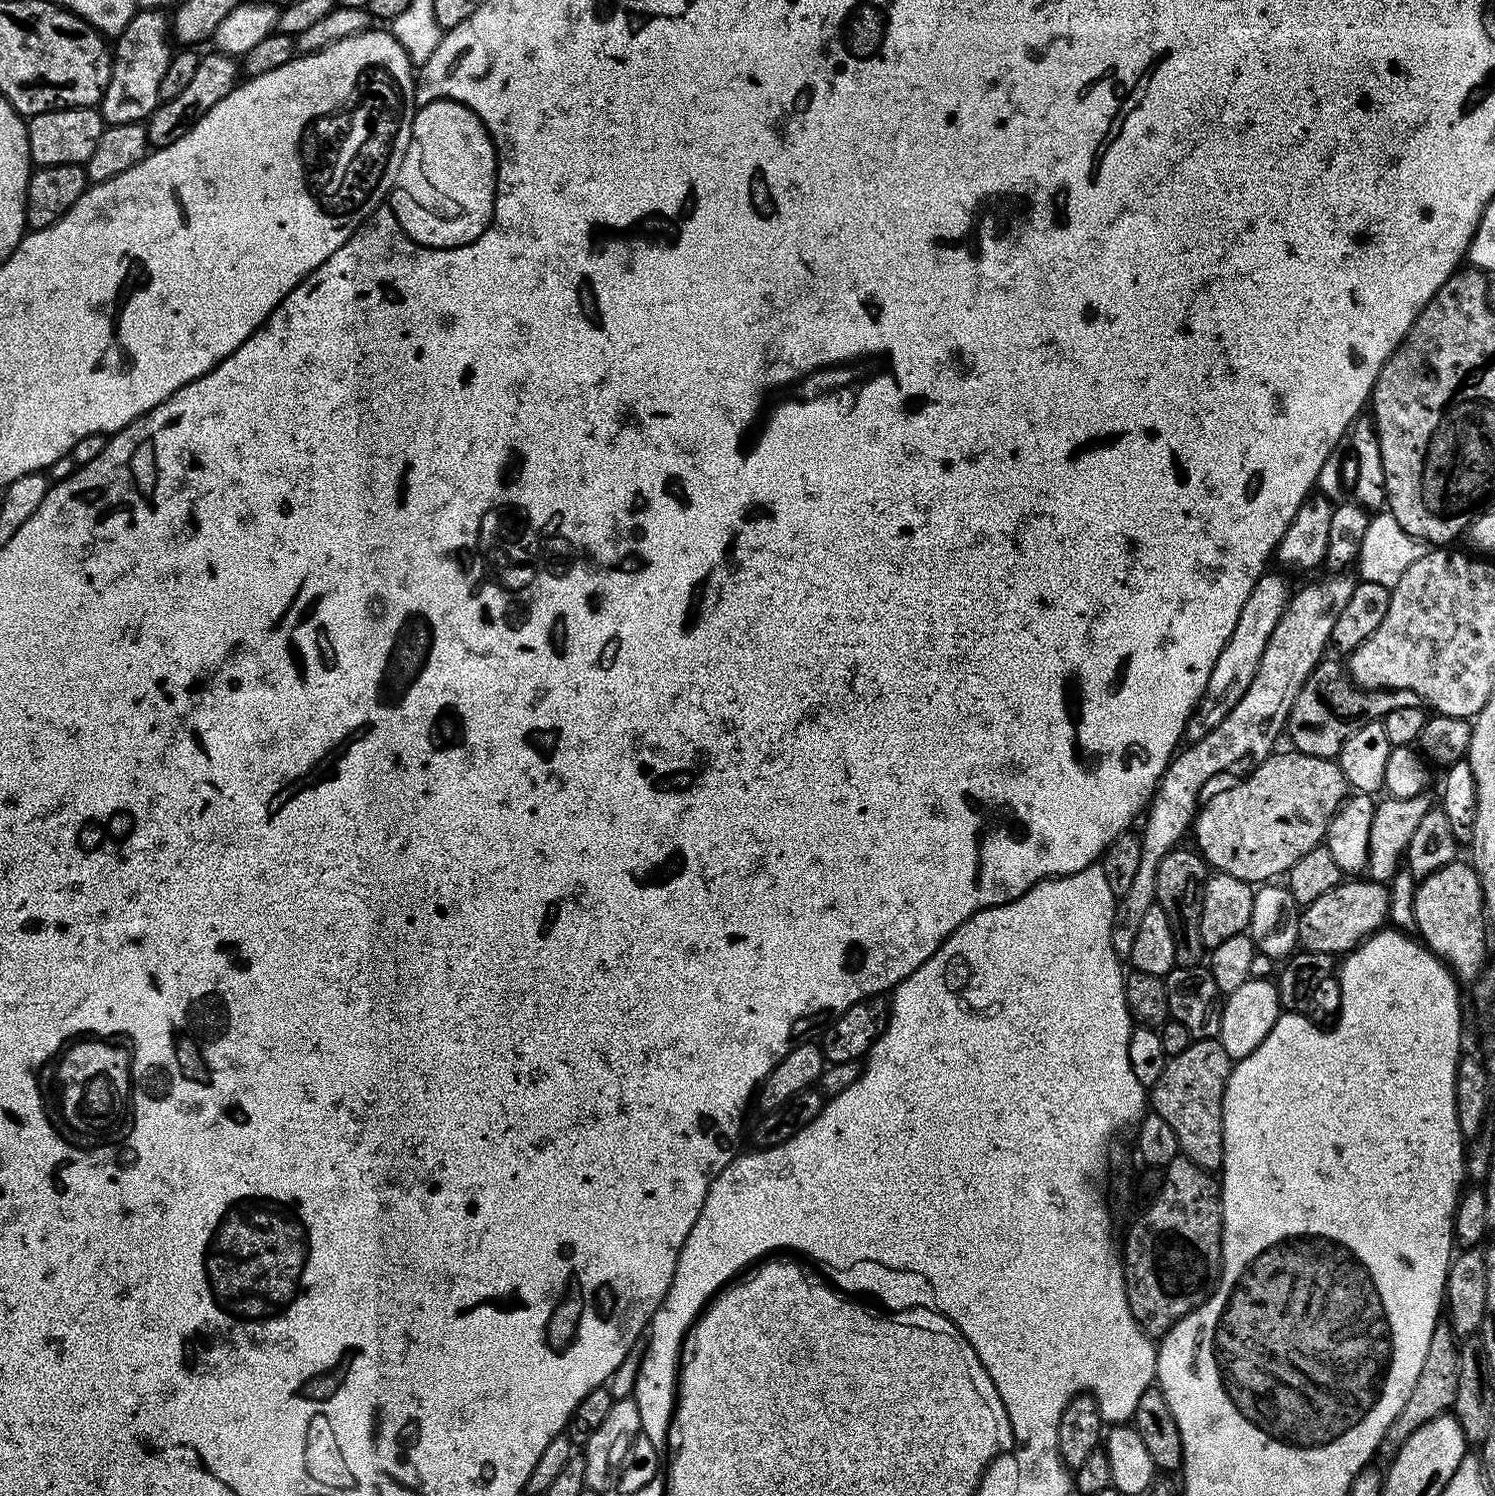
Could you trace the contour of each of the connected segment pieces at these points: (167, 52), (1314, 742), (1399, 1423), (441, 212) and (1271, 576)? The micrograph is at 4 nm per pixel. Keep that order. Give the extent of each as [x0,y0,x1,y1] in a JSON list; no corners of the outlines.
[[98,7,173,125],[1286,659,1406,760],[1379,1322,1460,1458],[388,100,496,248],[1184,570,1290,742]]

